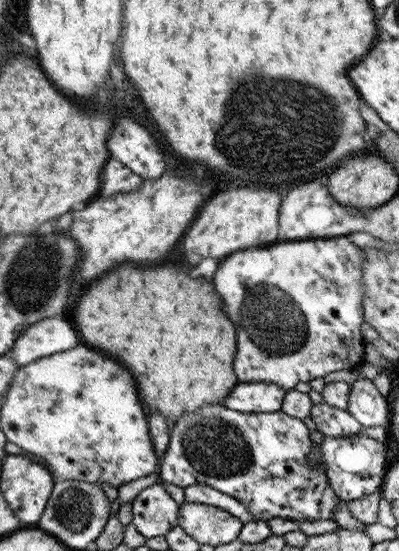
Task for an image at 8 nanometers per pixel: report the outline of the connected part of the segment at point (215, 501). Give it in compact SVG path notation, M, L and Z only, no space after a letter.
M191 485L183 488L184 499L188 503L201 503L211 505L226 511L238 518L242 524L253 521L254 517L248 513L248 509L233 497L220 493L212 487L203 485Z

